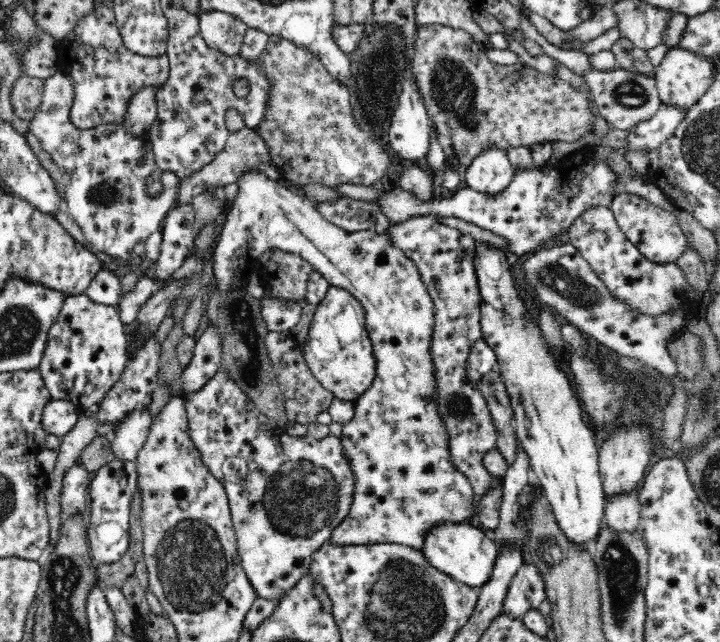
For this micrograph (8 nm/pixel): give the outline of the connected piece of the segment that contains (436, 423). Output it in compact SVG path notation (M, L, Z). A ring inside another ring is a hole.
M254 172L246 174L238 184L237 198L233 201L234 204L232 204L228 216L221 219L221 231L218 231L215 239L216 247L214 247L214 253L212 254L212 266L214 266L212 271L214 273L214 280L216 280L215 290L218 292L246 290L252 272L259 267L257 263L259 256L267 250L280 249L289 253L299 254L312 265L312 269L319 271L330 282L331 286L344 287L344 289L351 291L356 298L360 299L360 303L364 305L364 311L366 311L366 326L372 339L373 349L375 350L376 378L374 378L370 388L354 402L352 420L342 425L342 434L339 436L339 439L344 458L353 472L354 488L352 502L347 515L340 521L338 526L332 529L330 541L344 543L344 545L396 543L397 545L409 546L418 552L422 552L428 534L431 534L432 530L436 529L436 526L469 523L476 516L478 495L474 492L474 487L472 487L468 475L452 461L451 434L448 433L447 424L440 413L439 402L436 401L439 390L438 383L436 383L434 361L432 361L432 340L434 338L436 307L434 306L434 299L432 299L431 294L428 293L428 289L424 285L416 261L413 261L402 248L396 245L395 239L392 238L392 233L388 233L388 230L381 233L372 229L359 231L344 230L343 227L336 226L336 223L324 219L315 208L313 200L308 199L304 194L297 194L278 185L278 183L268 179L264 174Z

